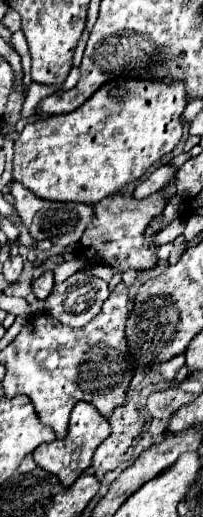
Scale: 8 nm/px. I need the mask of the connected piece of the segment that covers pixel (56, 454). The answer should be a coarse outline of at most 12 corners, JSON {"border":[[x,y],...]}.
{"border":[[88,402],[74,406],[64,440],[32,452],[36,464],[70,486],[110,436]]}

